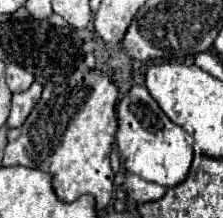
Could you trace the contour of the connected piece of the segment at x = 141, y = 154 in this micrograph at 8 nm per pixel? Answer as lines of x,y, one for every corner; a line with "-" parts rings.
134,86
120,102
118,102
118,134
116,146
122,160
122,166
140,176
142,180
160,184
164,188
178,186
192,164
192,136
176,126
156,104
150,92
144,86

